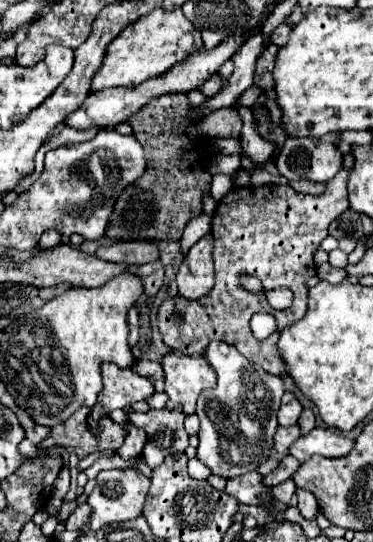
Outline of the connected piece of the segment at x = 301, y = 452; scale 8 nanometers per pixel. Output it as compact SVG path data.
M314 427L308 435L300 437L290 447L290 455L294 455L300 463L308 461L312 455L324 455L324 457L344 457L352 451L354 441L338 435L330 429Z

